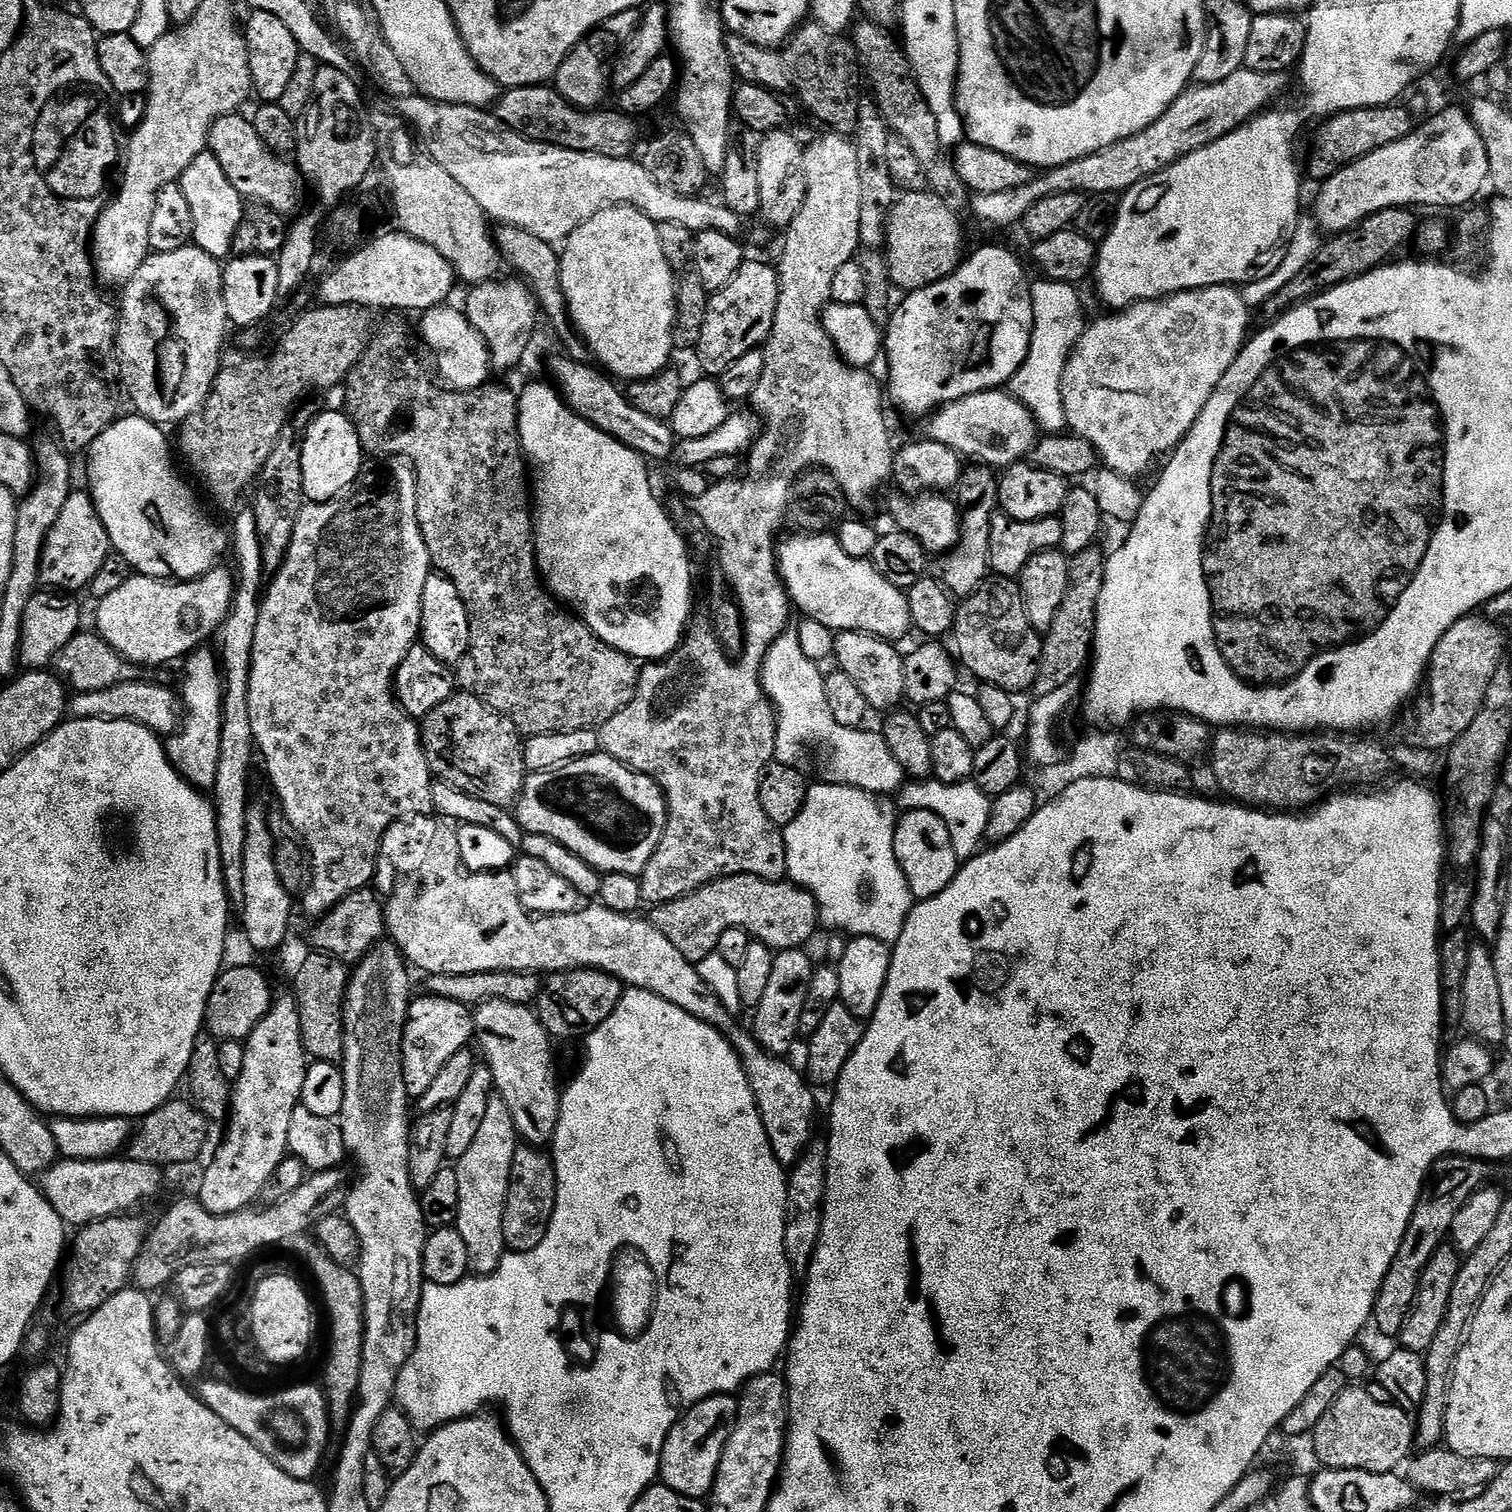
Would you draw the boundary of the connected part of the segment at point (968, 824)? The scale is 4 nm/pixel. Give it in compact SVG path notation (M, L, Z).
M927 778L914 780L908 784L910 785L904 787L898 796L900 810L904 812L930 810L938 814L946 822L947 829L950 830L951 841L959 860L966 862L977 855L981 847L980 842L982 844L986 838L986 825L992 809L991 797L985 795L975 782L944 784L935 778Z

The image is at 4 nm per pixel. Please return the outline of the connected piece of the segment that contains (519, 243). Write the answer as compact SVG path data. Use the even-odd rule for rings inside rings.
M500 224L495 229L494 239L503 263L505 265L513 264L521 272L517 273L526 281L528 289L536 295L536 303L539 304L541 313L546 317L546 320L548 316L557 338L568 347L567 359L576 360L579 364L589 363L588 346L580 339L576 329L572 326L571 318L568 317L568 303L566 302L566 294L562 290L560 252L542 238L538 238L513 224Z

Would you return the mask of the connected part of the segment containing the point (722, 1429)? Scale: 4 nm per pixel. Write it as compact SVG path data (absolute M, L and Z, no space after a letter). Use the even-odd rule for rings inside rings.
M732 1394L711 1396L681 1416L662 1446L659 1479L667 1488L695 1500L711 1497L718 1462L722 1462L722 1450L726 1450L726 1442L736 1425L739 1405L739 1399Z

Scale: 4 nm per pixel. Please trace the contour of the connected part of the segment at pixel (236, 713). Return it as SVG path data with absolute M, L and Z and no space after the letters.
M250 510L235 513L236 521L230 529L230 555L236 559L234 567L235 592L232 595L232 611L224 620L224 627L218 633L220 652L218 660L222 665L224 682L224 703L219 705L222 714L222 738L218 750L218 774L210 789L216 810L218 826L218 854L222 858L224 885L229 901L243 905L244 859L246 858L246 814L250 807L248 783L252 780L252 756L254 760L254 730L250 730L250 662L254 646L255 627L262 599L262 585L266 580L266 569L262 562L262 548L258 546L258 525Z

